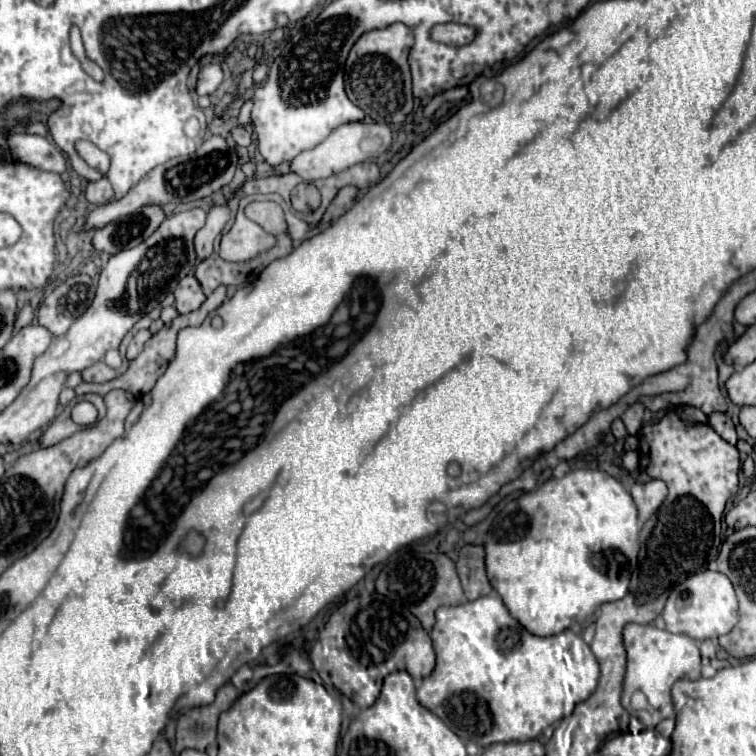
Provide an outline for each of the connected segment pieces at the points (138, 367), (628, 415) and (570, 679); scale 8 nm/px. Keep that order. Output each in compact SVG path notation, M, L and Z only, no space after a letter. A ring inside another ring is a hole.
M219 286L211 296L207 296L207 300L201 304L199 310L195 310L195 312L191 312L191 314L185 314L185 316L177 316L171 324L163 326L157 334L153 334L153 336L149 338L149 342L145 344L145 350L143 350L135 360L131 360L129 370L127 370L125 374L117 376L115 380L107 382L107 392L113 390L113 388L121 388L121 390L131 392L135 398L147 394L147 392L153 388L155 380L165 372L165 368L167 368L167 364L171 362L171 358L175 356L175 340L177 340L177 332L179 332L181 328L187 328L187 326L199 326L199 324L203 324L203 320L207 318L207 314L213 312L213 310L217 310L217 308L223 304L223 300L225 300L225 292L227 292L227 288L225 288L225 286Z
M635 402L633 406L629 406L629 410L623 414L623 420L629 420L629 434L637 434L641 428L641 420L643 420L643 412L645 406L641 402Z
M481 596L477 600L459 606L441 606L435 612L437 622L431 630L433 648L437 654L437 666L417 690L417 700L427 710L437 714L465 742L481 744L489 740L485 744L491 744L491 742L533 740L547 726L571 714L575 704L587 700L597 686L599 664L591 652L590 644L582 638L582 635L592 633L589 631L592 631L591 626L595 624L595 613L587 616L585 620L571 620L571 626L561 634L533 636L507 612L499 596Z

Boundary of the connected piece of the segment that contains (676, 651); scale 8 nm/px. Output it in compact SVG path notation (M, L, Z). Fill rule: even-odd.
M627 624L623 630L623 644L627 650L627 674L625 674L621 704L627 708L631 717L635 717L631 715L633 713L655 708L657 710L655 722L676 719L676 712L673 710L673 702L671 702L671 686L677 680L713 678L723 668L737 666L745 660L751 660L751 658L737 659L732 656L729 656L727 660L720 660L716 656L718 650L721 649L718 638L693 640L685 634L671 634L667 630L659 630L653 624ZM701 642L711 642L711 644L703 650ZM707 652L715 652L715 656L709 658ZM673 716L675 717L673 718Z

